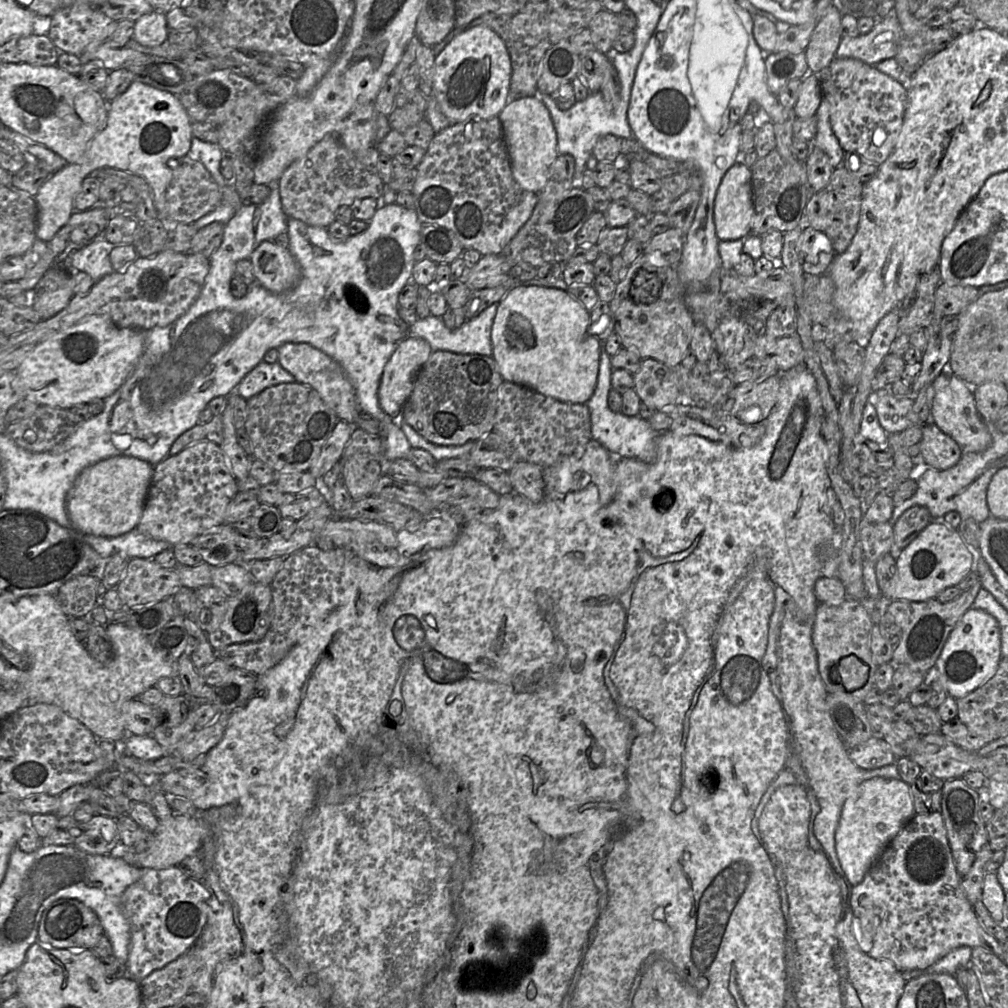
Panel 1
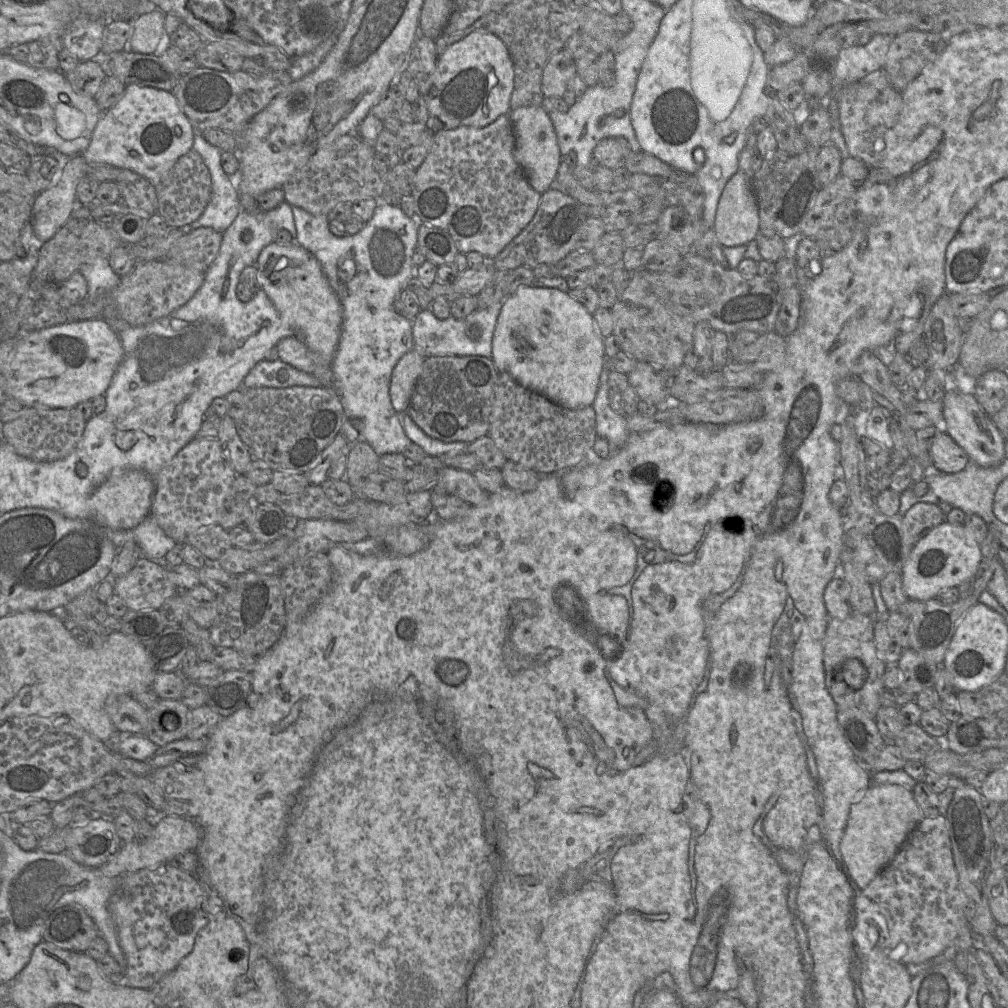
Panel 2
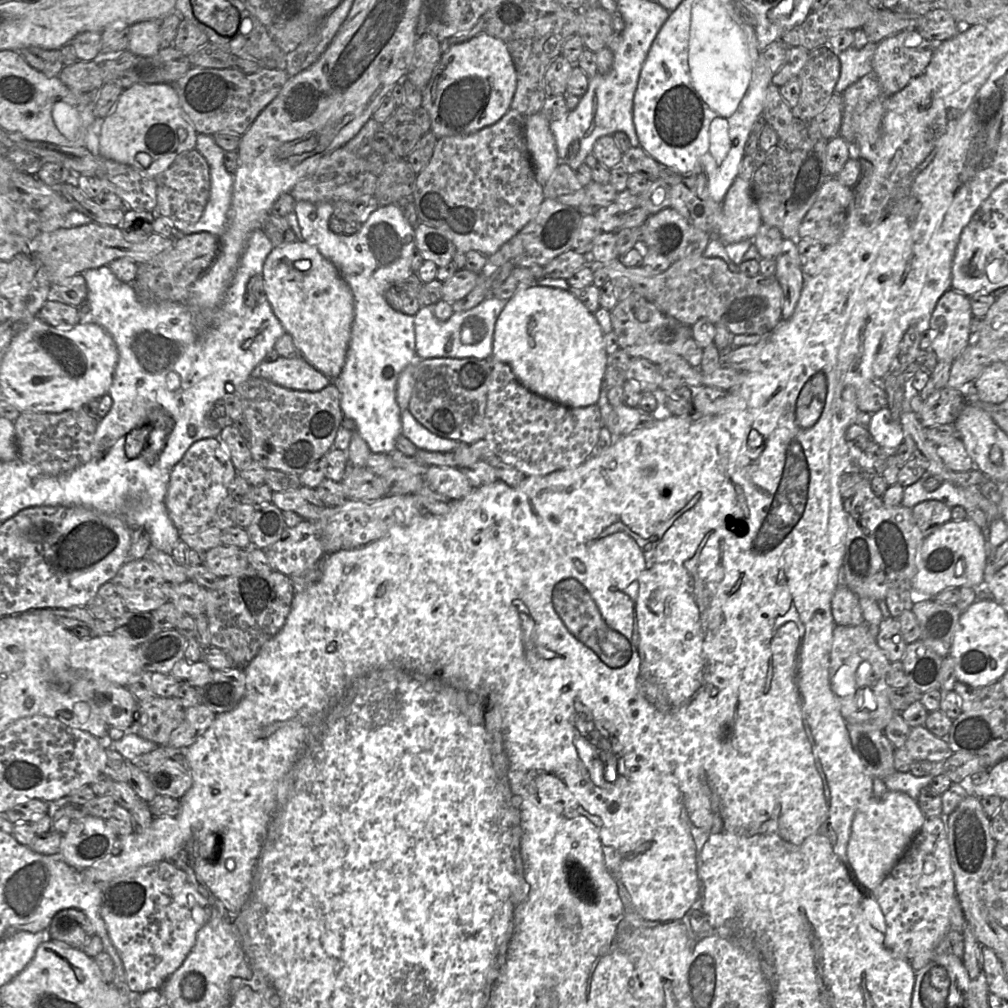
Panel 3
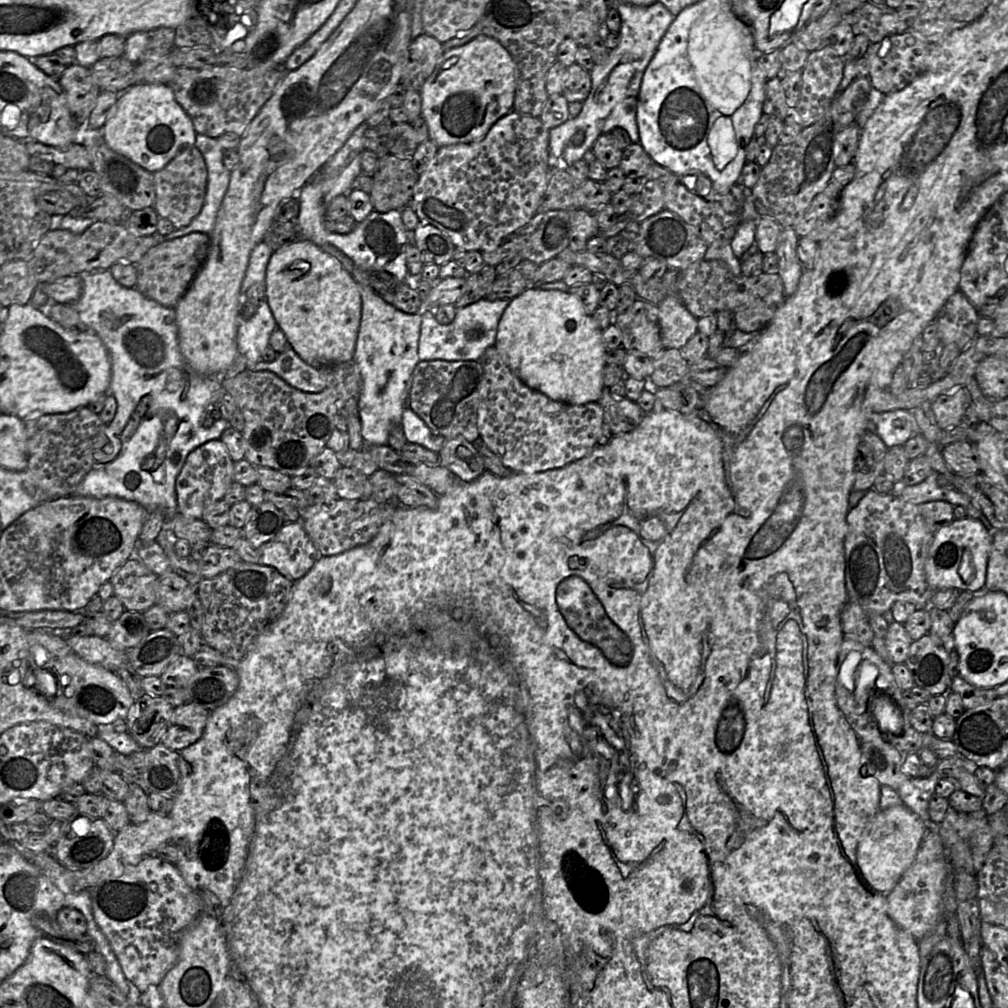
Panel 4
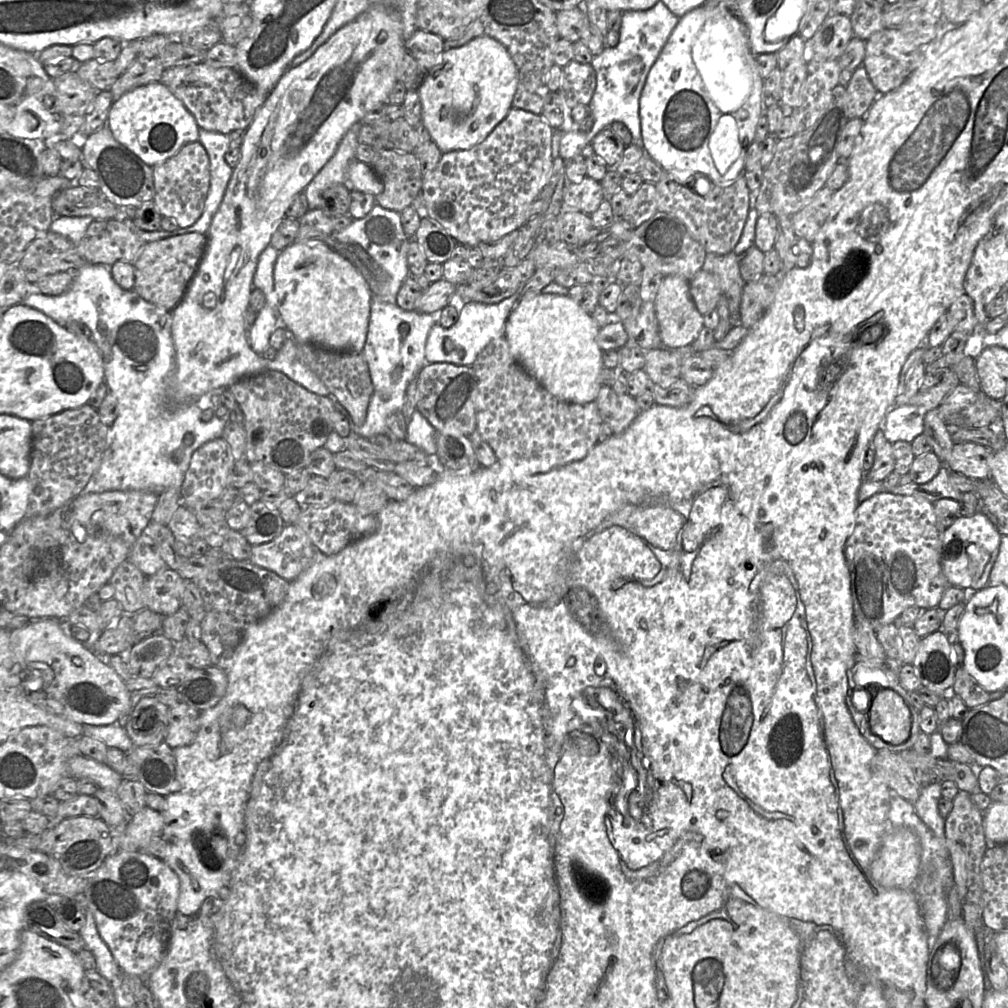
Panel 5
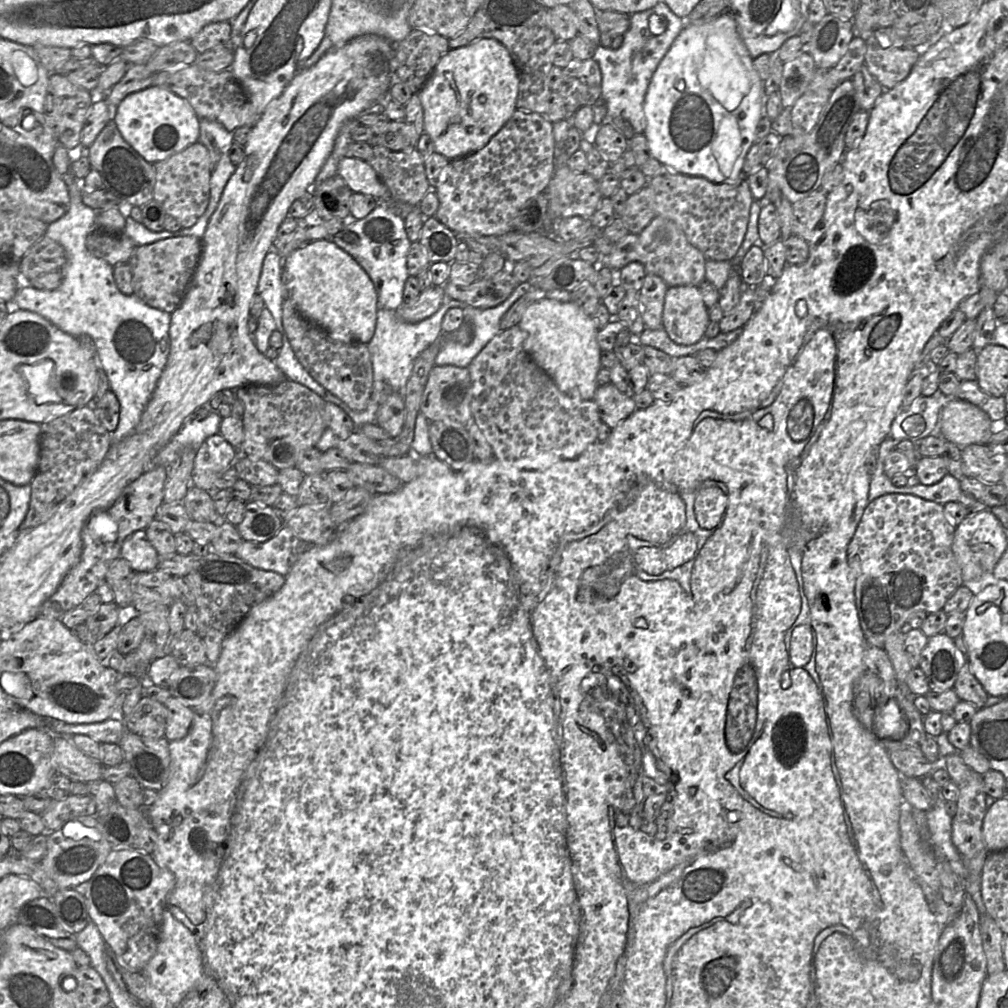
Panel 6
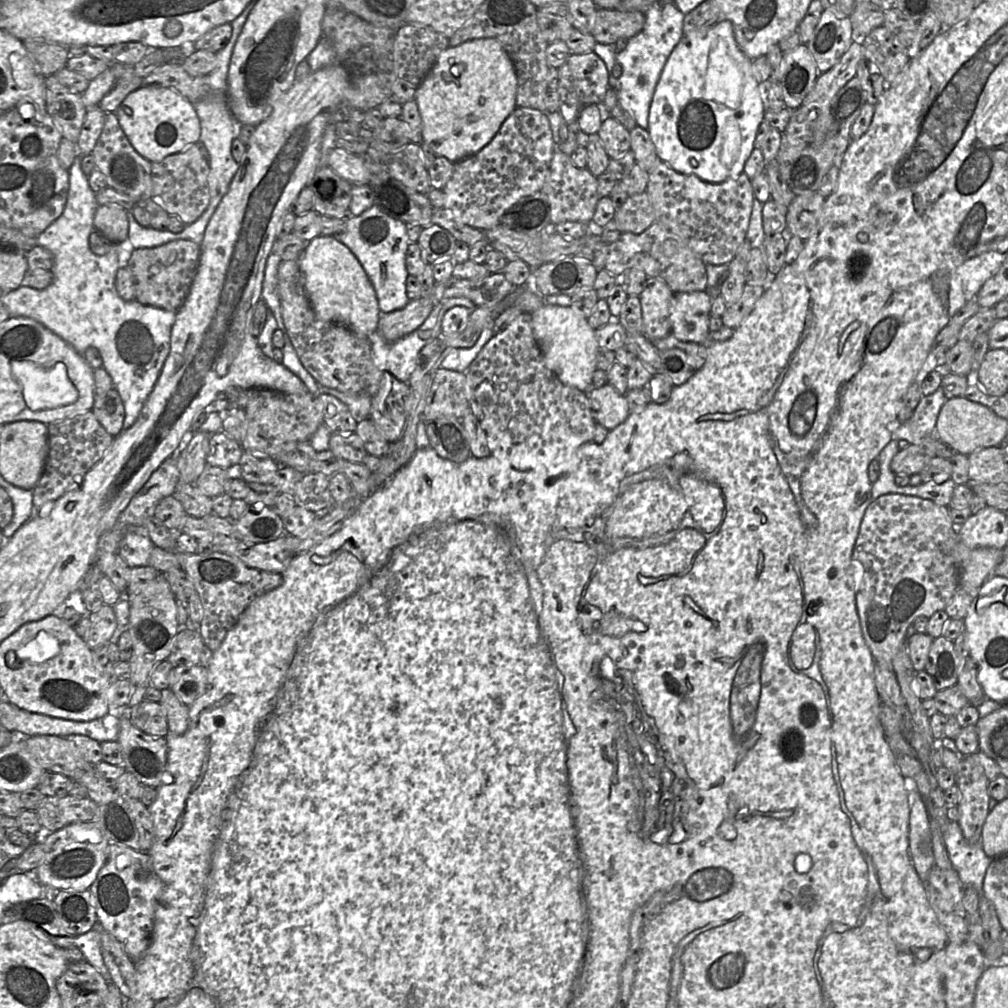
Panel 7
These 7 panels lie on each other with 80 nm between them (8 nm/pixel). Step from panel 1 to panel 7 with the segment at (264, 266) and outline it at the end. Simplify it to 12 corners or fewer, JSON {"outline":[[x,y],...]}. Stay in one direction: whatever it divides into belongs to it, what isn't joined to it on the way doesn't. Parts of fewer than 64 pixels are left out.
{"outline":[[333,236],[298,263],[316,315],[370,340],[382,313],[351,250]]}

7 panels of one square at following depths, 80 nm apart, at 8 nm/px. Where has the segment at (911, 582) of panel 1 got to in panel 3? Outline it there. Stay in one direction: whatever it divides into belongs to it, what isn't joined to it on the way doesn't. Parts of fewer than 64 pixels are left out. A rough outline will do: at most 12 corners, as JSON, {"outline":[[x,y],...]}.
{"outline":[[950,520],[925,537],[911,588],[984,587],[981,529]]}

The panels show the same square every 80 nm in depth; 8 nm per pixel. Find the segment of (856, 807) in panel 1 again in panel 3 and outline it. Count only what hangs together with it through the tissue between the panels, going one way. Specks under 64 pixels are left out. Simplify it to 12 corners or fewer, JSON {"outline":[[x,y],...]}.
{"outline":[[900,791],[854,816],[846,851],[860,884],[876,889],[925,821]]}

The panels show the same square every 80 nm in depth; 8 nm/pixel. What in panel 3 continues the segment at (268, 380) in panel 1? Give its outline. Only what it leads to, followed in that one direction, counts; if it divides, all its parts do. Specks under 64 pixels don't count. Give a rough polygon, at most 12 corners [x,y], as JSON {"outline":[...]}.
{"outline":[[300,355],[262,361],[251,376],[290,390],[332,382]]}

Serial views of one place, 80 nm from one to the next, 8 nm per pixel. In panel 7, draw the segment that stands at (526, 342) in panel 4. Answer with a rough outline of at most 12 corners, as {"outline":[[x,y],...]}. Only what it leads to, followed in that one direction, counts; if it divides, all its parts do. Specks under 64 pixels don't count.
{"outline":[[571,306],[531,314],[548,369],[589,392],[595,330]]}

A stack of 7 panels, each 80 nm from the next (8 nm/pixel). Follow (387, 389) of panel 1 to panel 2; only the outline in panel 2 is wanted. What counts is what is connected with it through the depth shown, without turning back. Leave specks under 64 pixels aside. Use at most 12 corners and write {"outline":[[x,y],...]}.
{"outline":[[413,348],[395,365],[389,393],[407,410],[425,359]]}

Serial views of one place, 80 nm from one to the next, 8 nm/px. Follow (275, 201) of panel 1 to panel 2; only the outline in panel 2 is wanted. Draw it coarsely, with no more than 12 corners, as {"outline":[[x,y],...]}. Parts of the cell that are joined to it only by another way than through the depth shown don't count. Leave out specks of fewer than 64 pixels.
{"outline":[[292,206],[252,213],[258,215],[249,235],[240,270],[255,266],[264,247],[275,242],[281,229],[295,241]]}

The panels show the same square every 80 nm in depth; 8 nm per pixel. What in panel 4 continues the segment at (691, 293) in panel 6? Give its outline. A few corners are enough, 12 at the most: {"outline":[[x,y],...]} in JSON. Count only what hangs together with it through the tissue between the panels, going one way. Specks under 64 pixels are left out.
{"outline":[[679,270],[661,280],[669,295],[658,305],[665,349],[681,349],[698,318],[676,292]]}

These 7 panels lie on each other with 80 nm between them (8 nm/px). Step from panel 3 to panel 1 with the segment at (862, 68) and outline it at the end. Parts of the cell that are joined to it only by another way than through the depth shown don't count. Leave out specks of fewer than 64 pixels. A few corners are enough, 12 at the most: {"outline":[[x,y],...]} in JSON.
{"outline":[[893,8],[869,33],[841,38],[836,56],[876,65],[896,56]]}

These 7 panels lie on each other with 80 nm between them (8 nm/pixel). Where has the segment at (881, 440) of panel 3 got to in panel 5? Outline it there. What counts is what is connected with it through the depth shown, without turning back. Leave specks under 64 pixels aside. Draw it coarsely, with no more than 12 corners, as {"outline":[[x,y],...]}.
{"outline":[[893,406],[881,423],[885,438],[911,443],[923,434],[923,406]]}

